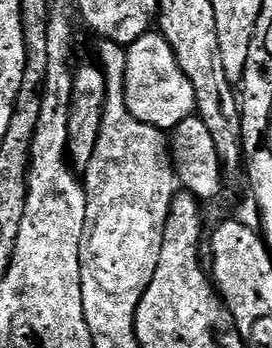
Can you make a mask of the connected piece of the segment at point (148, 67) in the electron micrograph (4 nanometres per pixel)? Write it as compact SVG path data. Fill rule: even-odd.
M150 30L131 46L126 47L126 51L126 106L137 120L158 130L171 132L175 126L196 113L193 84L189 84L189 76L181 72L181 64L177 64L177 56L173 48L169 48L169 40L165 40L163 34L157 30Z

